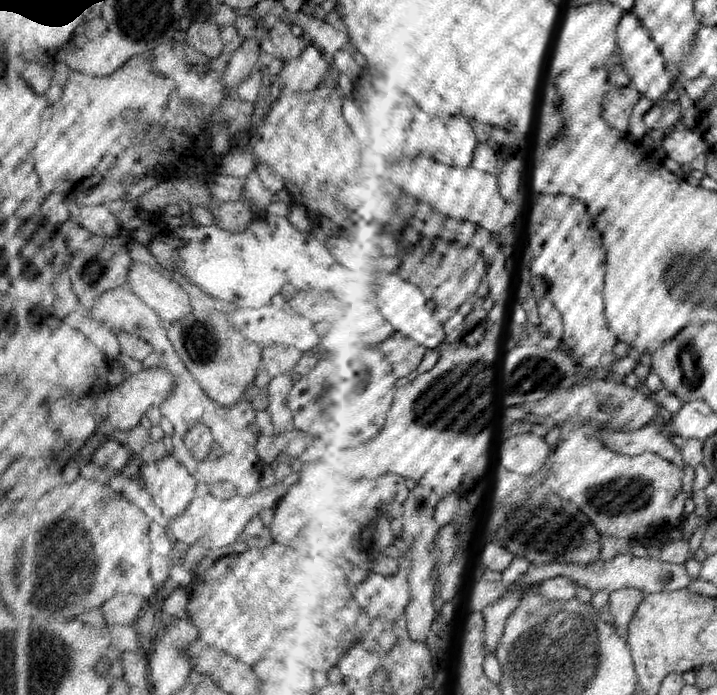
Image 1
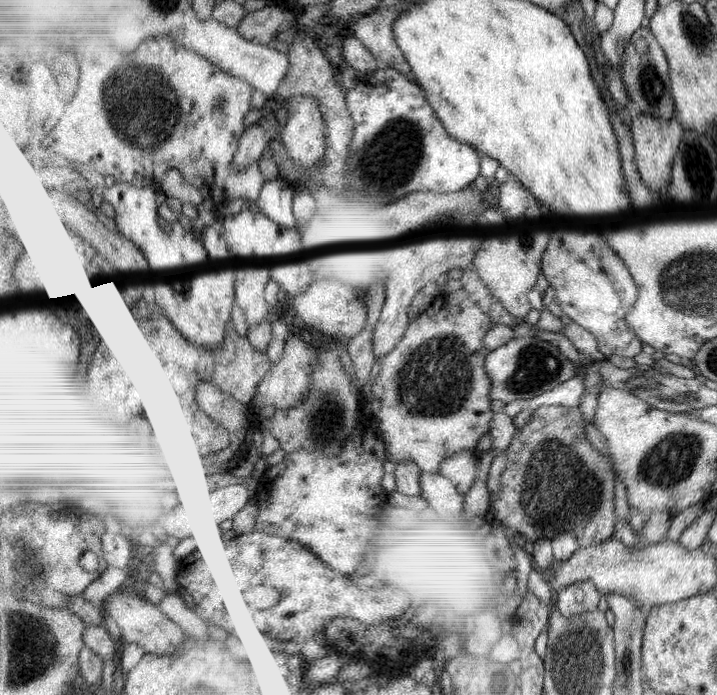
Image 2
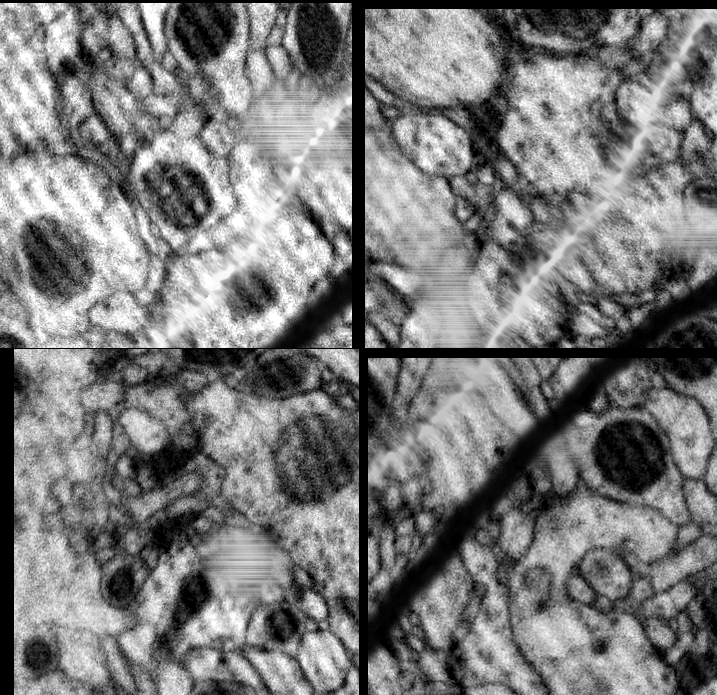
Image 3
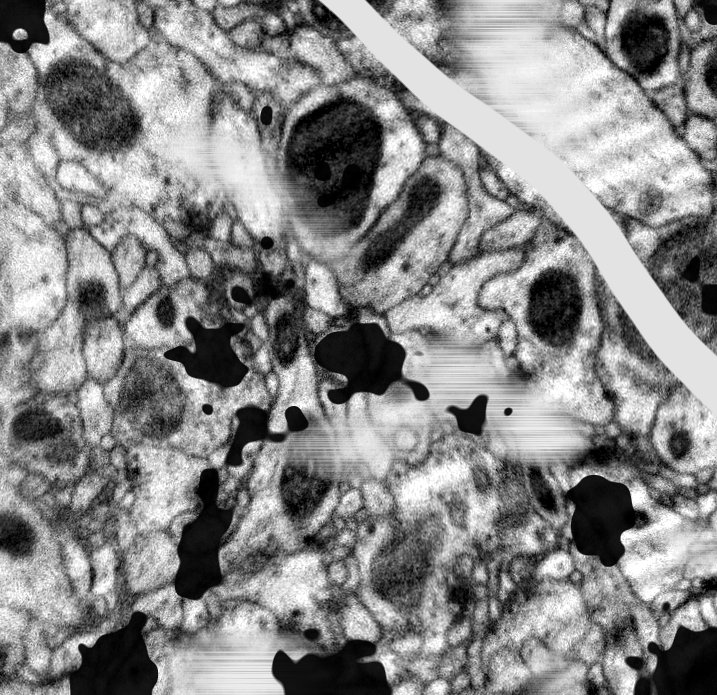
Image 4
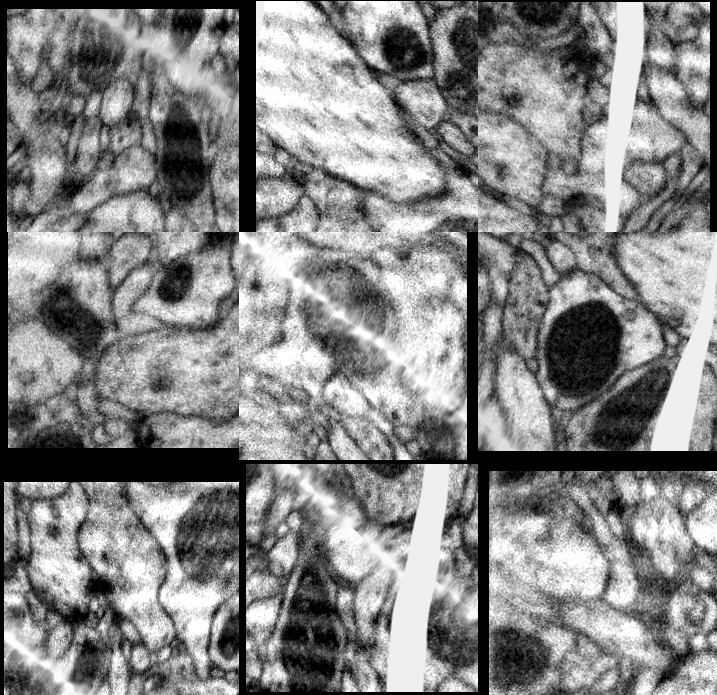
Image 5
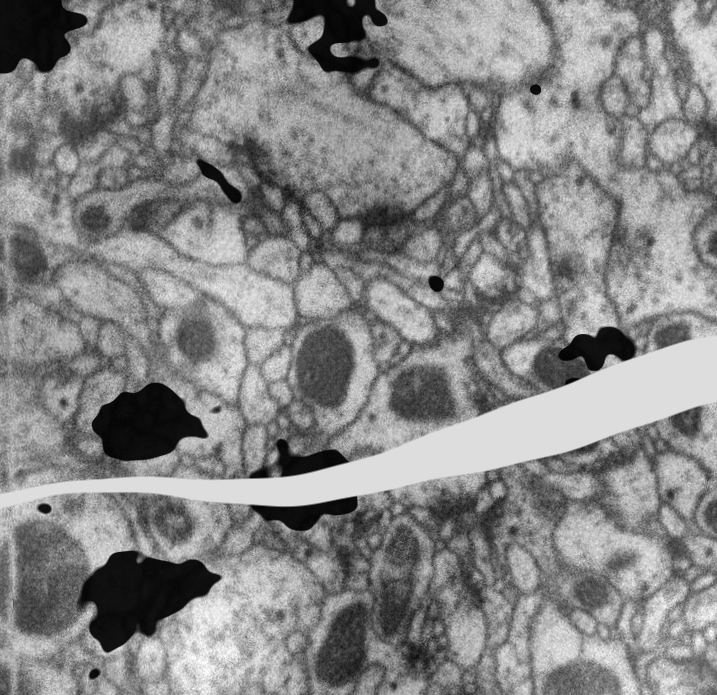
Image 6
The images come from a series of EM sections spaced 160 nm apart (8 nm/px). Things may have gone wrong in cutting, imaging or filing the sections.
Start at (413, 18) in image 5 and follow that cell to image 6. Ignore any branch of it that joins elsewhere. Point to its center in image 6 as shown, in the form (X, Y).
(667, 103)

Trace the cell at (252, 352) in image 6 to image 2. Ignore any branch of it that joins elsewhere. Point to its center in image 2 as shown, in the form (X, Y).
(251, 283)

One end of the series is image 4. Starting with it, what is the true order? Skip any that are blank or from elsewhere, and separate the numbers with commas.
4, 5, 2, 1, 6, 3

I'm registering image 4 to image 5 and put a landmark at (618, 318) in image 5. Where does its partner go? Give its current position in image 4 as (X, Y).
(385, 122)

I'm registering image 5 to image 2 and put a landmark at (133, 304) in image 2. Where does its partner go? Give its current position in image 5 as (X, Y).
(116, 330)

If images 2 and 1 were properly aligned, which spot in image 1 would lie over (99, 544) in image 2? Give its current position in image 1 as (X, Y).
(128, 545)

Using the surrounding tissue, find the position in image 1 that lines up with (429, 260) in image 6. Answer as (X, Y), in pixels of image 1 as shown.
(469, 282)

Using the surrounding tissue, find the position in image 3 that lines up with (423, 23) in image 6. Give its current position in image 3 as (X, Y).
(409, 64)

